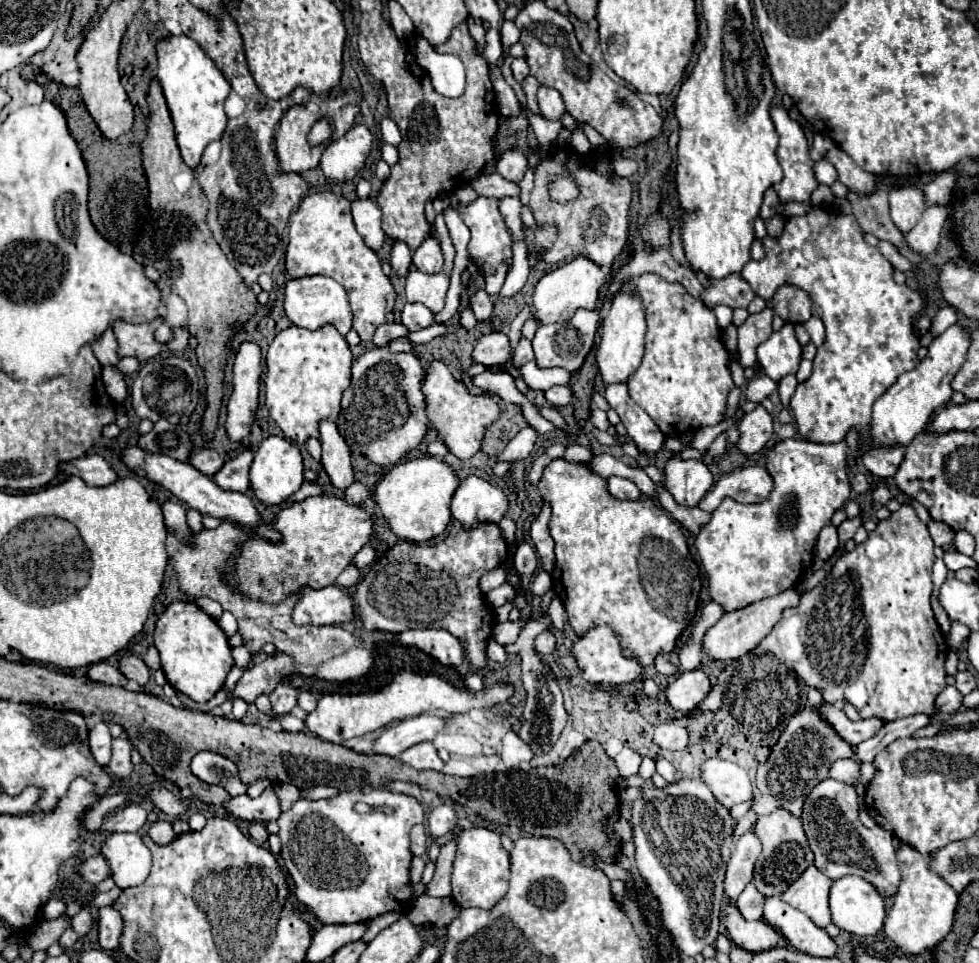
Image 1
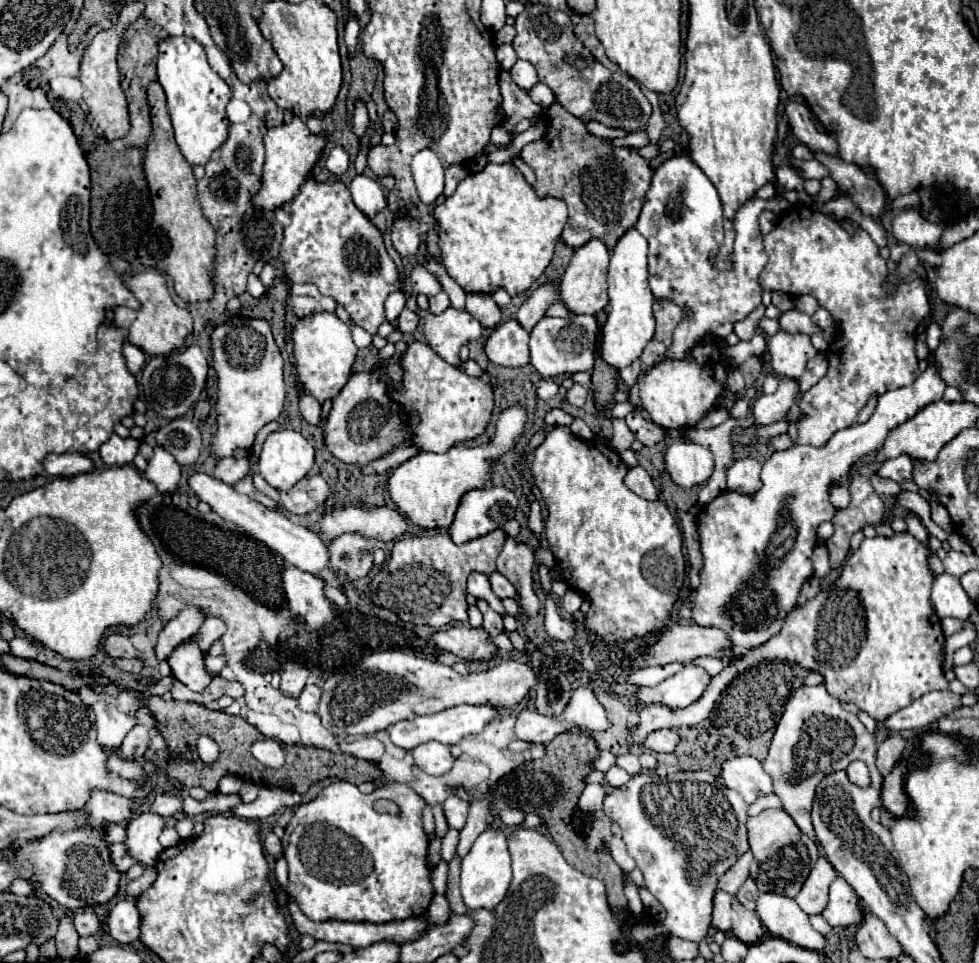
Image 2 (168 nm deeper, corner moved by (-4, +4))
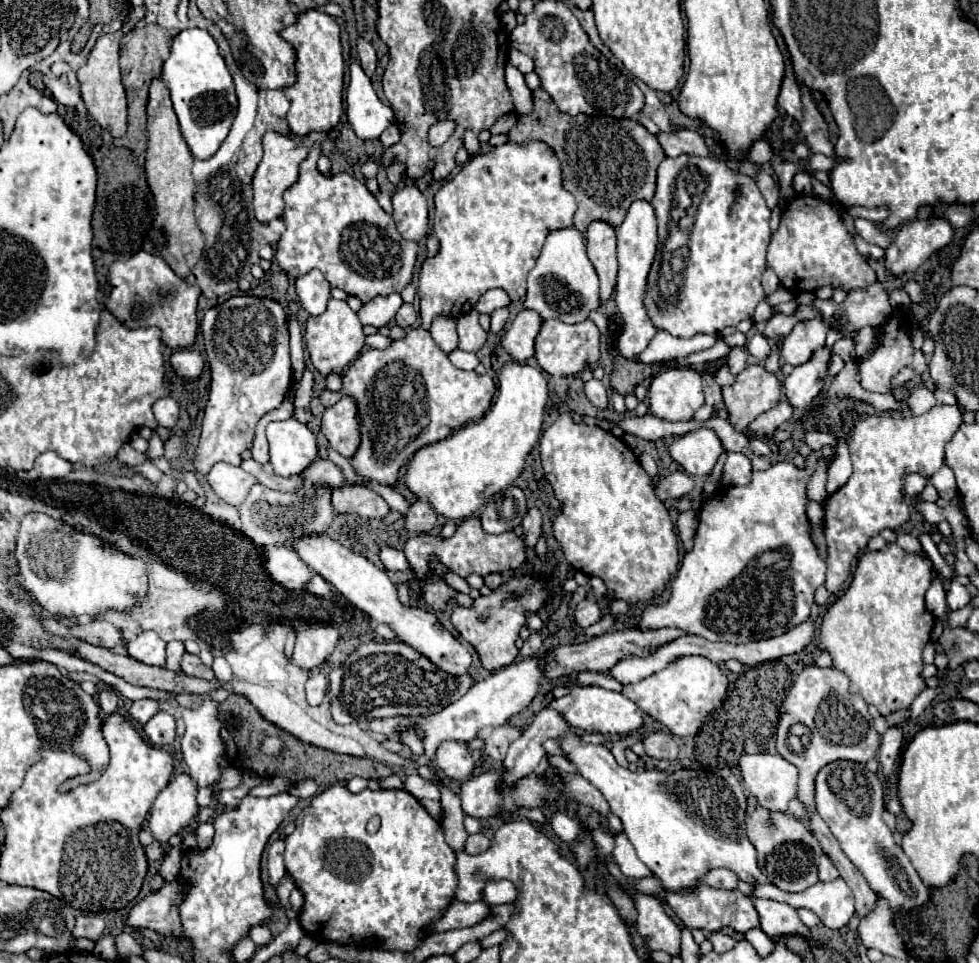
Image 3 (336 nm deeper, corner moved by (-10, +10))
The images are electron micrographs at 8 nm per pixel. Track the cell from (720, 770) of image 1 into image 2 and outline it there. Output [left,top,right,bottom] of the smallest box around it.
[721,756,773,804]

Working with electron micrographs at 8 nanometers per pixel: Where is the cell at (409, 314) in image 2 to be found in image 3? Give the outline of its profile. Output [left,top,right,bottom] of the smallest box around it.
[395,304,415,328]

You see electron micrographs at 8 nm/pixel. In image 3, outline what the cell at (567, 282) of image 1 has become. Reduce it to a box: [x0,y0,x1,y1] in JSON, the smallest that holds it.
[587,220,617,300]

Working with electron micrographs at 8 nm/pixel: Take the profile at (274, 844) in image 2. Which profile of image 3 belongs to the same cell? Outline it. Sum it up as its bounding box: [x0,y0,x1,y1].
[267,840,287,886]

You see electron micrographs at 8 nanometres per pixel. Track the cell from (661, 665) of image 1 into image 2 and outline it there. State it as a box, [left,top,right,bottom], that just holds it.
[691,658,725,676]

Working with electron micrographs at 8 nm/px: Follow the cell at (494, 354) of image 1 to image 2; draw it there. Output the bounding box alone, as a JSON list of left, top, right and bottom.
[485,320,529,368]

